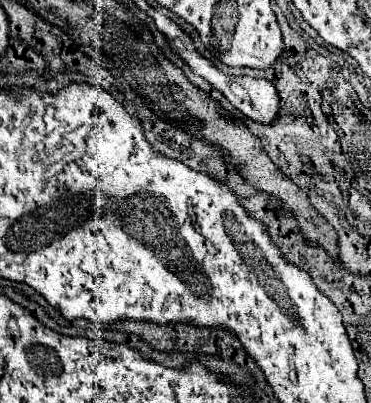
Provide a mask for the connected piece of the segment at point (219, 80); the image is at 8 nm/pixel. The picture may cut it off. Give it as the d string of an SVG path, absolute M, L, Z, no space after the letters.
M171 45L173 51L177 51L183 61L201 77L205 77L217 91L221 91L235 109L239 109L245 117L257 121L257 123L263 123L263 125L269 125L269 123L275 123L279 119L279 93L277 93L277 87L267 81L267 79L255 79L255 77L235 77L235 75L225 75L223 71L219 71L209 59L205 59L197 49L195 45Z

